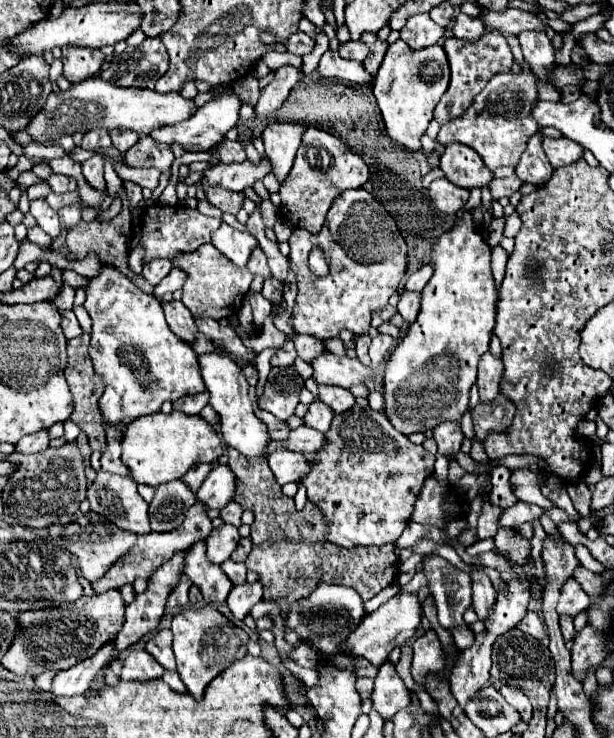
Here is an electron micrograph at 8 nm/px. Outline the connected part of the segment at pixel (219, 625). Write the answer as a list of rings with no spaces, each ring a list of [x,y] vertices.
[[[196,605],[180,611],[172,619],[172,633],[174,633],[174,655],[176,665],[182,681],[186,683],[190,695],[200,701],[204,695],[204,689],[208,683],[222,673],[226,667],[230,667],[234,661],[242,659],[246,655],[246,643],[248,633],[240,627],[236,627],[232,621],[228,621],[216,607],[212,605]]]

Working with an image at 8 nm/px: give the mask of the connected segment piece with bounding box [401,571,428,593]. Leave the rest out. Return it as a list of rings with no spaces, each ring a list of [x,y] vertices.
[[[418,571],[415,573],[415,575],[409,583],[401,587],[401,590],[406,593],[416,593],[418,592],[418,589],[421,588],[423,585],[427,586],[428,581],[424,576],[423,572]]]

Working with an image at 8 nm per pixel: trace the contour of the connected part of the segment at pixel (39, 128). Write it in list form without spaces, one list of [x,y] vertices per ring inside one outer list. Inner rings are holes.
[[[100,75],[84,79],[80,83],[72,83],[68,91],[52,91],[48,95],[46,107],[30,119],[26,125],[26,133],[36,143],[50,143],[62,135],[74,135],[76,131],[90,131],[94,127],[112,129],[130,129],[138,135],[150,135],[154,129],[164,125],[176,125],[194,115],[196,105],[192,99],[182,97],[180,93],[156,93],[150,89],[124,89],[114,87],[104,81]]]

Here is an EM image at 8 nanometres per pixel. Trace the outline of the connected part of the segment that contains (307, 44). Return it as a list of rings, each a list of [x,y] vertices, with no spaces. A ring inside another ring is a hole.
[[[298,31],[296,35],[292,35],[288,41],[286,41],[286,47],[290,53],[294,55],[306,55],[314,49],[314,39],[302,31]]]

